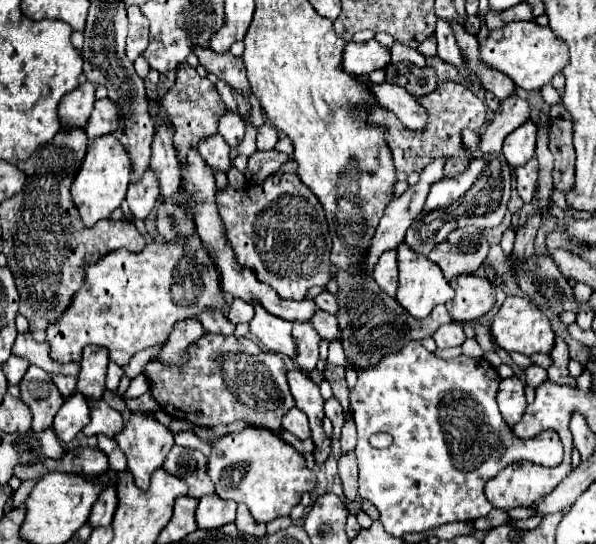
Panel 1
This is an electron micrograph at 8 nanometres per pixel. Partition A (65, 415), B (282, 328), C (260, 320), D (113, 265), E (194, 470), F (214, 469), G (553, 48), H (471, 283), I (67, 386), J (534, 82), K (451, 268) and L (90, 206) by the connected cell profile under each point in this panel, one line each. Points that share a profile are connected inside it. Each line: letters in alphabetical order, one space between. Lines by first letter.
A
B C
D
E
F
G J
H
I
K
L

